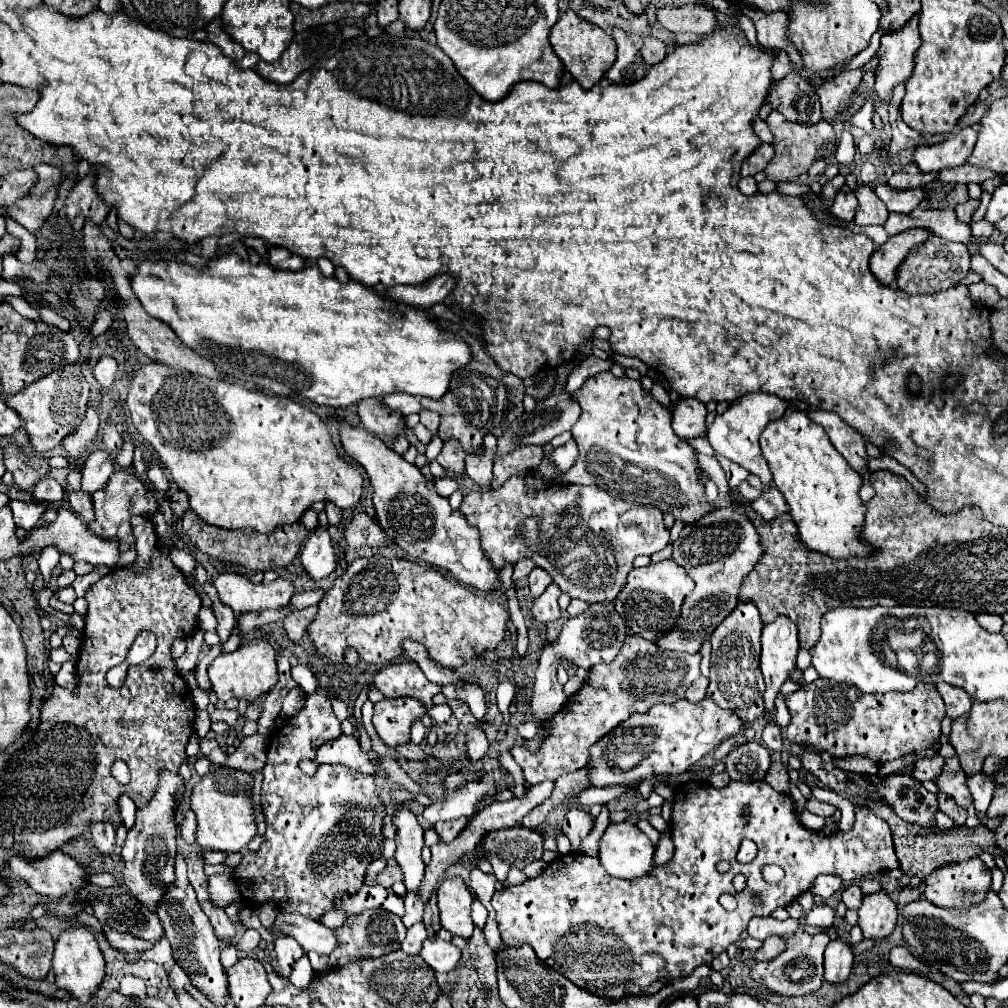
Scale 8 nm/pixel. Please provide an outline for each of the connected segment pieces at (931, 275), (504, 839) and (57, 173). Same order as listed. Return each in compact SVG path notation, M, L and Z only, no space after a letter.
M931 236L921 246L913 248L913 252L909 252L905 262L897 270L897 286L907 294L935 294L939 290L957 286L957 282L967 276L969 268L971 264L969 264L969 252L965 244Z
M511 826L501 828L485 834L483 850L473 850L469 856L463 856L461 862L465 866L475 866L477 856L485 856L497 880L503 882L507 878L509 868L525 868L533 860L541 860L543 856L543 834L525 828L525 826Z
M39 164L33 170L41 180L35 182L25 198L21 198L19 202L15 200L11 206L7 206L5 214L35 234L51 216L57 198L57 186L63 180L63 170L51 164Z

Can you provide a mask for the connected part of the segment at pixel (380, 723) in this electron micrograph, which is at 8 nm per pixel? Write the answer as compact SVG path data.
M381 700L375 704L373 726L379 738L395 748L399 744L409 742L409 728L415 720L421 720L427 714L427 706L419 700Z

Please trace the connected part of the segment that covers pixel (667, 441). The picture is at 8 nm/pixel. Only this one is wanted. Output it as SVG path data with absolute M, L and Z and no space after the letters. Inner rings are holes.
M601 372L597 376L587 378L587 382L573 394L573 398L583 408L581 418L571 430L573 440L579 446L577 462L573 464L571 472L560 473L553 468L553 462L545 457L538 466L538 471L544 476L563 484L595 484L615 498L655 506L663 514L671 514L685 526L695 526L701 518L717 510L717 506L707 500L705 486L699 482L701 468L695 458L695 450L687 444L687 440L681 440L671 428L671 410L655 402L653 396L643 390L639 380L631 380L627 376L615 378L611 372Z

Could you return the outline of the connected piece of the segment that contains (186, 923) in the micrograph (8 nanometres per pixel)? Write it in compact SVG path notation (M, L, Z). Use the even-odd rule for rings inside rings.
M177 884L165 892L165 900L157 906L157 916L163 926L165 938L169 940L173 948L173 960L185 970L185 974L191 978L191 984L201 990L215 1006L227 1006L231 996L229 996L229 982L227 982L227 972L221 966L219 952L221 952L221 942L215 936L215 930L201 910L193 886L187 886L187 890L181 890Z

